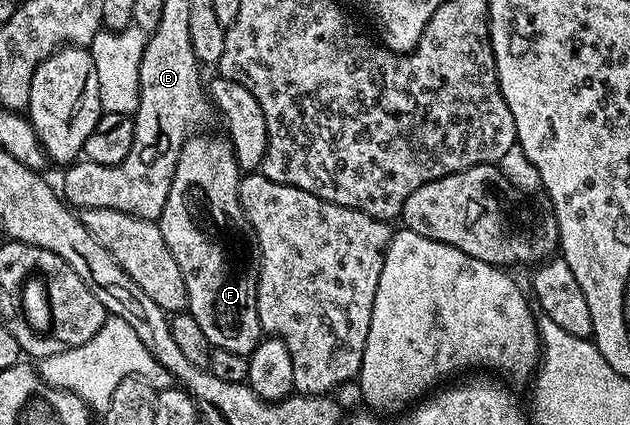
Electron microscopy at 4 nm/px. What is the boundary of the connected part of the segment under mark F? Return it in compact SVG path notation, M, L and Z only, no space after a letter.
M193 134L185 140L182 146L182 154L178 154L178 166L174 170L174 178L170 182L170 194L166 198L166 206L162 210L159 218L159 226L162 237L166 240L166 246L174 259L178 262L178 267L182 270L182 276L186 282L186 294L188 295L187 311L191 312L194 322L198 322L198 326L202 326L202 334L206 334L206 338L212 343L213 348L221 348L222 350L234 350L234 354L242 354L249 357L256 345L262 339L260 331L260 323L258 322L258 310L256 309L256 270L258 267L258 253L256 250L256 238L252 234L252 227L246 218L246 214L242 210L242 202L240 201L240 178L241 171L236 165L236 156L232 152L231 143L223 135L220 136L199 136Z

